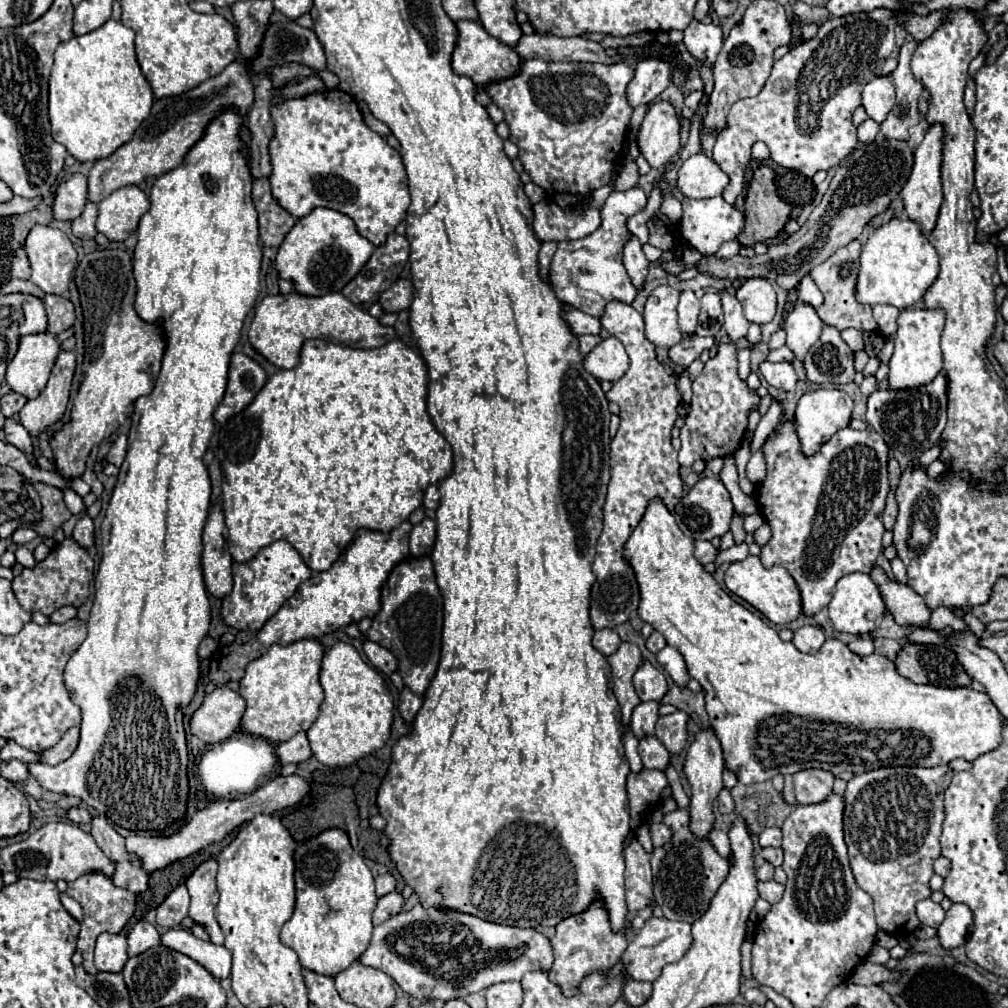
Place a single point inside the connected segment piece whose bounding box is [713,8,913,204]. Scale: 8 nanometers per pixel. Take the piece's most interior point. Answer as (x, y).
(803, 113)

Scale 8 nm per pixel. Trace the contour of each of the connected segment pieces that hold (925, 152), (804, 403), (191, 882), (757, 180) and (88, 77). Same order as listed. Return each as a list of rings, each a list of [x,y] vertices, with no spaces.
[[[931,124],[925,132],[925,138],[923,142],[915,148],[913,152],[913,168],[911,168],[911,174],[901,190],[901,196],[905,192],[905,210],[907,210],[907,216],[915,222],[921,224],[921,230],[923,232],[931,232],[935,222],[937,222],[937,214],[939,214],[939,208],[941,208],[941,202],[943,202],[943,192],[941,192],[941,160],[943,160],[943,136],[945,136],[945,128],[943,124]]]
[[[821,388],[803,394],[795,408],[795,430],[801,442],[801,452],[805,456],[813,456],[837,430],[847,428],[851,422],[851,410],[853,410],[853,400],[843,390]]]
[[[207,860],[185,880],[191,896],[189,918],[207,928],[213,944],[223,944],[223,932],[215,920],[215,908],[219,902],[219,890],[215,884],[217,860]]]
[[[761,166],[753,172],[745,198],[745,228],[737,240],[745,246],[775,238],[787,224],[791,204],[783,202],[777,194],[775,172]]]
[[[107,20],[101,28],[83,36],[73,36],[57,46],[55,64],[49,78],[49,120],[53,128],[53,140],[63,144],[77,160],[87,162],[107,158],[121,144],[131,140],[135,128],[149,116],[151,104],[153,92],[135,56],[135,32],[125,24]]]

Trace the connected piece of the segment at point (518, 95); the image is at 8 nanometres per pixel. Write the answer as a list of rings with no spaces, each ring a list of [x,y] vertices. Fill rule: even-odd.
[[[525,60],[519,72],[511,78],[491,82],[485,86],[485,92],[491,96],[493,104],[497,104],[505,112],[505,122],[511,130],[509,140],[519,148],[519,160],[523,162],[525,172],[531,176],[533,184],[543,188],[545,196],[553,200],[563,210],[581,208],[585,198],[605,186],[617,166],[617,160],[625,150],[627,124],[633,108],[627,104],[625,88],[627,80],[631,80],[633,68],[625,62],[617,64],[583,64],[583,62],[545,62],[545,60]],[[589,130],[589,138],[583,144],[569,146],[563,154],[557,154],[555,144],[547,144],[547,140],[563,140],[573,132]]]

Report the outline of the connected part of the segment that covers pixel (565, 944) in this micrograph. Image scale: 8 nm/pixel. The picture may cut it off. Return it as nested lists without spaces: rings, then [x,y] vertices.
[[[599,900],[591,902],[587,910],[561,920],[555,926],[555,930],[557,932],[551,938],[555,950],[555,962],[549,972],[549,980],[561,988],[563,996],[579,994],[579,984],[585,976],[593,972],[611,970],[627,948],[627,930],[619,930],[619,932],[611,930],[607,908]]]

